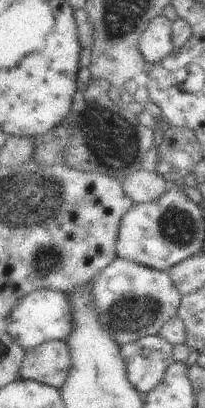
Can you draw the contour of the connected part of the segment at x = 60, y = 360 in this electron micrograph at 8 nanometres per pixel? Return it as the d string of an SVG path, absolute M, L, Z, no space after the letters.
M53 340L28 350L23 378L40 381L62 391L72 372L73 352L68 340Z

